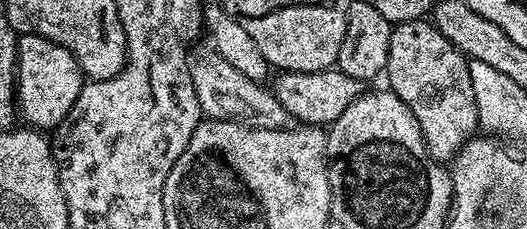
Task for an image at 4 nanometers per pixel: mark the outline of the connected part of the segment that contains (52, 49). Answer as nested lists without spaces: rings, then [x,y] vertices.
[[[23,33],[18,37],[16,105],[27,126],[39,131],[57,130],[64,115],[72,111],[72,103],[76,103],[83,84],[84,74],[72,51],[35,33]]]

